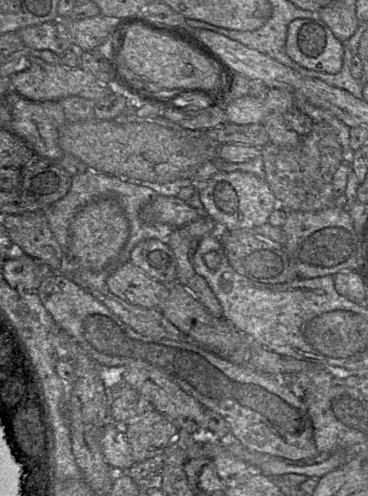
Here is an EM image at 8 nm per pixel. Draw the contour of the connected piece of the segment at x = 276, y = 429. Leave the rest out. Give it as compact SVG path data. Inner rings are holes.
M51 268L50 273L43 279L40 287L38 288L37 293L40 296L44 306L46 307L48 312L52 315L54 320L59 324L59 326L61 326L99 365L107 367L124 366L130 368L145 369L162 374L163 376L177 384L188 395L190 395L199 403L201 403L205 409L212 410L215 413L222 416L229 424L231 435L250 450L293 461L309 459L317 456L320 453L318 452L314 442L313 438L314 428L311 418L308 414L307 407L303 400L297 395L295 395L290 389L290 387L287 385L286 377L275 377L271 375L265 375L251 368L235 364L226 358L220 357L218 354L206 348L198 347L189 343L178 342L169 339L155 339L152 337L141 335L138 332L136 332L133 328L131 328L129 325L124 323L116 314L114 314L106 305L104 305L102 302L96 299L89 291L78 285L69 277L62 275L61 273L57 273Z

